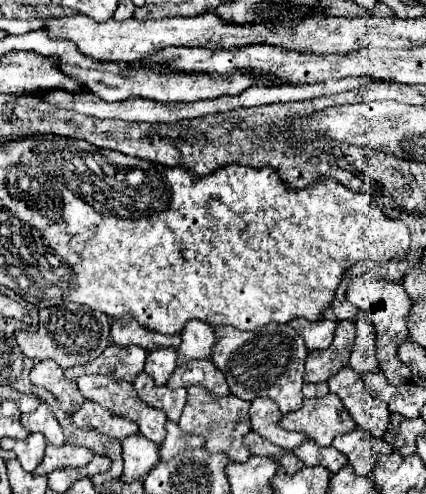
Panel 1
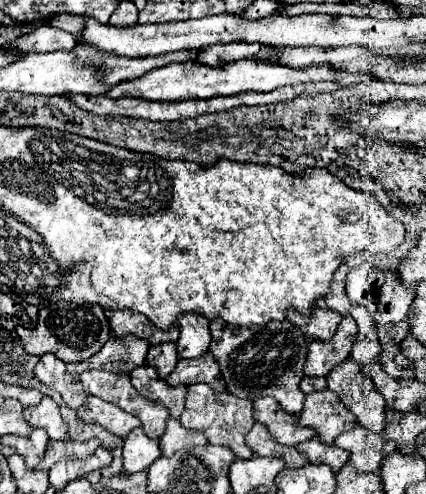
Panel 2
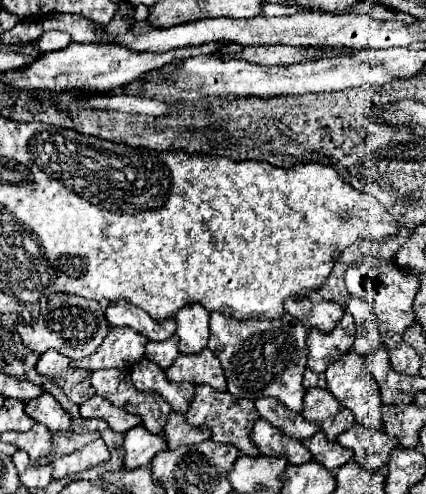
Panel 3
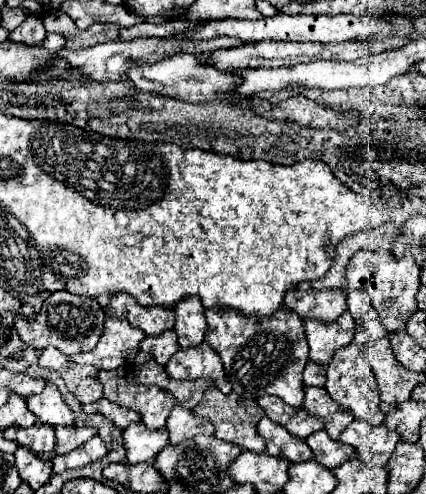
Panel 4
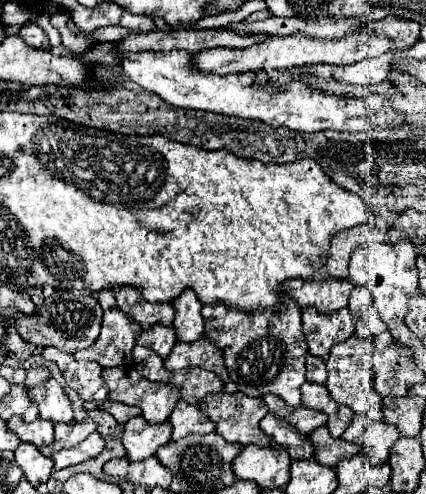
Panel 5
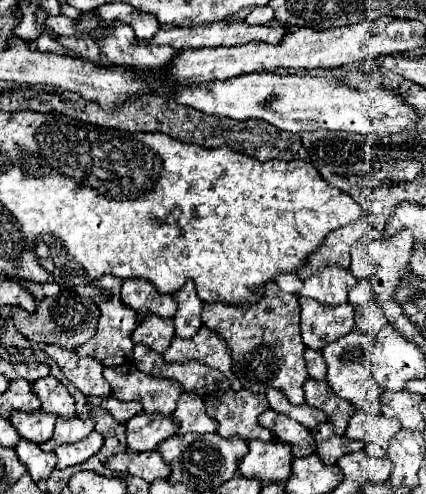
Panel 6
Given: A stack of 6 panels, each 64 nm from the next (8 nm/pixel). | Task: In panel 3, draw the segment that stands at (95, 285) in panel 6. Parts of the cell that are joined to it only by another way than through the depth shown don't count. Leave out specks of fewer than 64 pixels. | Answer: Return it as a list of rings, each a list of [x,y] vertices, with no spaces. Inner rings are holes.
[[[112,328],[100,348],[92,352],[92,356],[72,360],[72,368],[118,368],[126,370],[136,364],[144,356],[144,346],[148,340],[140,336],[140,332],[132,332],[132,328]]]

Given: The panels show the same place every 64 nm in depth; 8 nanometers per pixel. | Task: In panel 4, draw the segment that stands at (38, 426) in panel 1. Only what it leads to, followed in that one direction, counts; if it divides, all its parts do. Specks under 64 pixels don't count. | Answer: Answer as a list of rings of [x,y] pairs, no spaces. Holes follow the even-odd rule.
[[[46,384],[44,392],[26,398],[28,408],[36,414],[36,418],[50,426],[72,426],[74,412],[64,402],[60,390],[54,384]]]

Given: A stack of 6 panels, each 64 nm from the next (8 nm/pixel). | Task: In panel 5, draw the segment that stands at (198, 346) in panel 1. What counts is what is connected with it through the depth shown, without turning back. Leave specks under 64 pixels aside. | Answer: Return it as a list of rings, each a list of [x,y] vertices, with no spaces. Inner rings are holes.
[[[184,290],[176,302],[172,302],[176,308],[176,318],[174,318],[174,330],[176,338],[180,342],[194,342],[204,334],[204,320],[200,314],[202,302],[192,290]]]

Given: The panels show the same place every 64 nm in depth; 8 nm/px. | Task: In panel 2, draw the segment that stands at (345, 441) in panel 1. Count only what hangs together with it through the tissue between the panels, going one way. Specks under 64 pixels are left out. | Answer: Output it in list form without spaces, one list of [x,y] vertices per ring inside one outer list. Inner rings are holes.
[[[362,424],[340,434],[334,444],[350,452],[350,464],[360,472],[376,472],[380,462],[396,450],[396,444],[384,440],[380,434],[368,432]]]

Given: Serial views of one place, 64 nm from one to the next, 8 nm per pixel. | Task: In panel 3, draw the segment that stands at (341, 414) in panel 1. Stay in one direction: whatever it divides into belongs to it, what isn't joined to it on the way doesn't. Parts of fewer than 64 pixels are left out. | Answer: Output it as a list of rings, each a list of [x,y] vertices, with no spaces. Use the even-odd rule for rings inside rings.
[[[320,388],[306,390],[302,414],[306,420],[318,422],[330,442],[354,424],[352,412],[348,412],[348,408],[344,408],[328,390]]]

